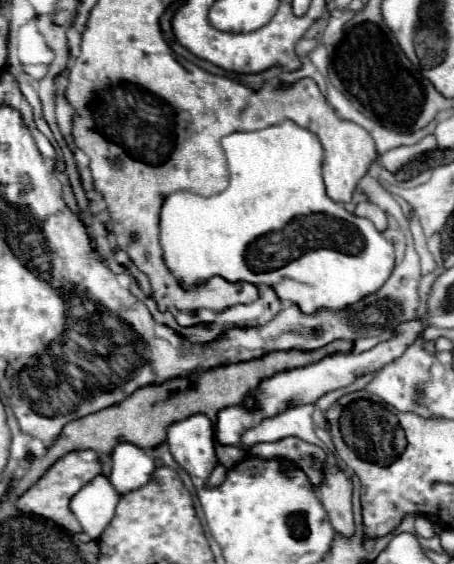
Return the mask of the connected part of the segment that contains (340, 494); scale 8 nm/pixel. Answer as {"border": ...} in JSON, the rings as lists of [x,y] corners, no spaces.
{"border":[[[325,465],[321,473],[323,481],[317,487],[311,485],[311,489],[323,503],[333,529],[345,537],[351,537],[355,531],[351,511],[351,479],[343,473],[339,465]]]}

